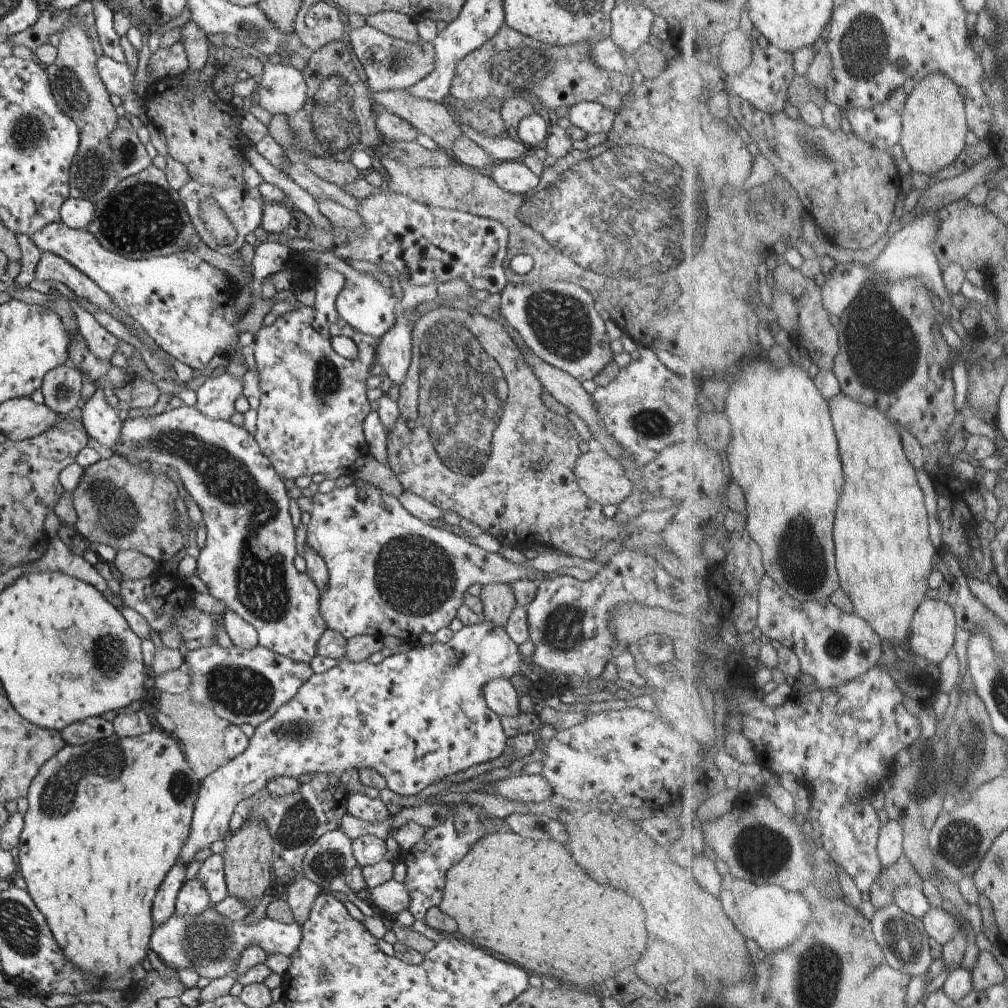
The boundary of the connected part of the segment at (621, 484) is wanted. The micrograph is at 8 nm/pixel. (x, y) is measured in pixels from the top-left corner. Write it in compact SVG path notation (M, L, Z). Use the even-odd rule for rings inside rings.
M605 450L581 453L573 471L580 490L603 506L618 505L634 487L624 467Z

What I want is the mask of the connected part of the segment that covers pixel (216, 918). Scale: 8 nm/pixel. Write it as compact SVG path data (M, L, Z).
M210 902L210 905L208 905L201 913L194 916L182 916L174 912L166 922L159 924L153 929L149 948L154 959L161 959L168 968L171 967L174 970L180 968L194 968L194 972L198 972L198 976L204 976L205 980L209 982L211 980L218 980L220 977L227 976L230 973L232 974L233 963L235 963L236 960L239 960L241 954L249 946L259 946L267 956L291 956L300 946L303 930L302 925L298 924L296 921L293 921L292 923L281 923L266 916L247 925L243 920L230 920L227 916L219 913L213 906L214 904Z

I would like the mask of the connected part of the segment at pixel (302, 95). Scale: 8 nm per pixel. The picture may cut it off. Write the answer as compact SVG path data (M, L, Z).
M263 65L262 80L254 96L258 106L272 115L294 114L306 102L307 84L303 71L293 65Z

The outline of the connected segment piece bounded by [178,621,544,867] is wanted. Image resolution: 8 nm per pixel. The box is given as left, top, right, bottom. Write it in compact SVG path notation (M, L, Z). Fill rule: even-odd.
M486 622L478 625L462 627L461 630L454 633L451 640L446 643L439 641L431 645L421 645L412 647L407 653L394 654L391 657L384 657L382 662L373 664L368 661L355 663L354 661L342 658L336 666L323 673L313 673L313 675L299 688L296 696L283 704L266 722L259 724L254 731L254 734L249 738L249 745L246 750L243 750L238 756L230 759L225 765L217 768L208 776L205 776L200 781L200 788L196 797L196 802L193 806L193 817L191 820L190 836L187 838L185 845L182 847L179 854L178 861L184 863L187 867L193 862L194 855L198 850L204 847L209 847L216 840L224 840L225 836L229 834L230 816L234 812L234 807L238 802L266 790L267 784L278 777L298 778L302 774L319 775L336 775L340 776L343 772L348 772L351 768L357 771L360 769L374 769L379 772L387 782L387 788L394 791L396 794L414 796L421 790L424 790L428 785L439 782L445 776L452 776L458 774L462 770L470 768L470 766L478 766L482 762L488 762L498 758L506 748L506 736L502 731L500 725L500 717L487 706L484 696L484 688L486 683L494 679L509 679L514 674L521 674L529 678L531 682L543 679L543 668L535 665L532 659L524 661L520 654L518 645L508 636L505 628L496 626L494 623Z

